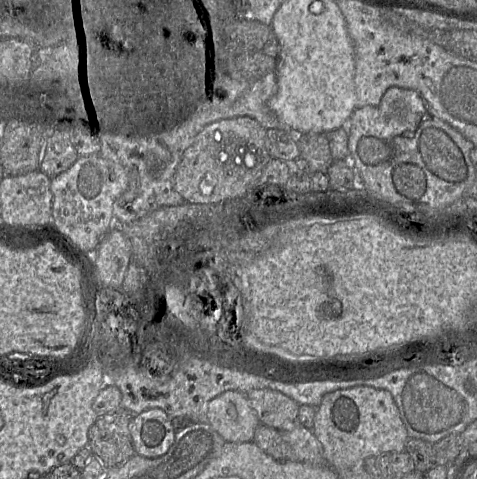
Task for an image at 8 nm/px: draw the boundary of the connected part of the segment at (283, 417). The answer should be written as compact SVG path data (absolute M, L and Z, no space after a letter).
M258 389L247 393L260 424L277 430L291 429L297 425L299 405L285 394L272 389Z

